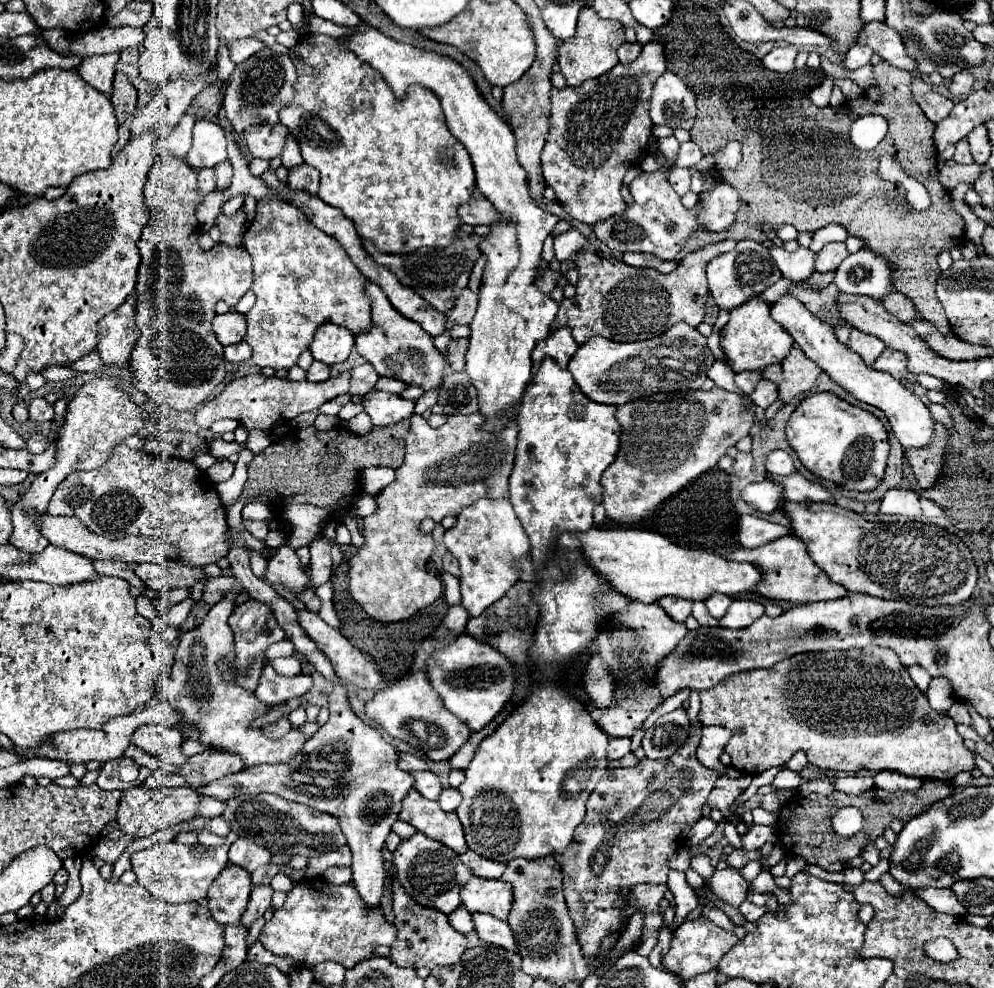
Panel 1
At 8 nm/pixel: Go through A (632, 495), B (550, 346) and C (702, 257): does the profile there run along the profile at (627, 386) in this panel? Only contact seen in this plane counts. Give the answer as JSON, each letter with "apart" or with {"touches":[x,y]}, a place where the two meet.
{"A":{"touches":[658,393]},"B":{"touches":[571,356]},"C":{"touches":[642,339]}}

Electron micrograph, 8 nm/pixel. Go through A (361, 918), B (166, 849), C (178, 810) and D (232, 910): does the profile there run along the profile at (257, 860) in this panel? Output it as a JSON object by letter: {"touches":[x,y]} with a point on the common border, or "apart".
{"A":"apart","B":{"touches":[228,849]},"C":"apart","D":{"touches":[241,867]}}

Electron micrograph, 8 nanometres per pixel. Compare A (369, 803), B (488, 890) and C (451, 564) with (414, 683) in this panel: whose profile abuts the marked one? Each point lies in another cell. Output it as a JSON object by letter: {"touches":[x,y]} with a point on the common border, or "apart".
{"A":{"touches":[380,729]},"B":"apart","C":"apart"}

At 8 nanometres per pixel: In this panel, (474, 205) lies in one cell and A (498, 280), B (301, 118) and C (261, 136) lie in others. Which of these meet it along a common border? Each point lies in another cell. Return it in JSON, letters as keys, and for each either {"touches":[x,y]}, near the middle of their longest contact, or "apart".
{"A":{"touches":[493,207]},"B":{"touches":[459,206]},"C":"apart"}

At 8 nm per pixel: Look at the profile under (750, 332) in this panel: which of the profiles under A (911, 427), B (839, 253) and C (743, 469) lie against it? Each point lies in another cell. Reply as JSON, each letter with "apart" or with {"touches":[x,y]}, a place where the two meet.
{"A":{"touches":[781,326]},"B":"apart","C":"apart"}

